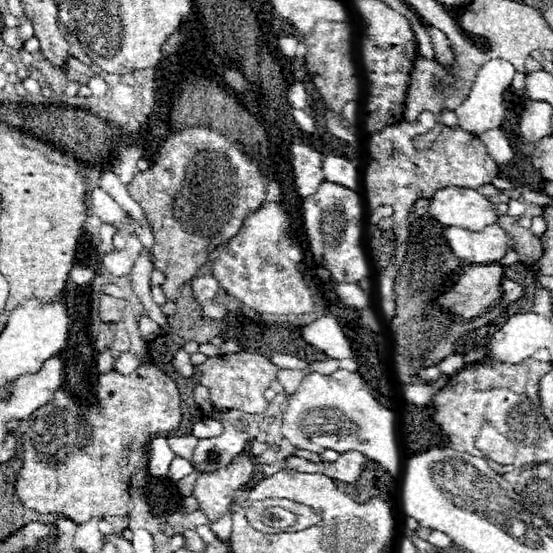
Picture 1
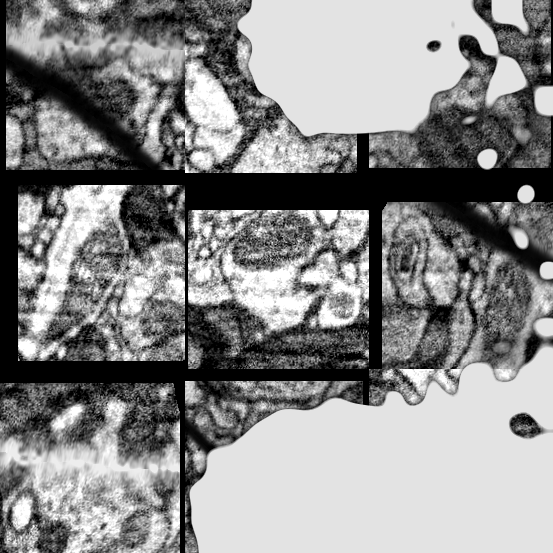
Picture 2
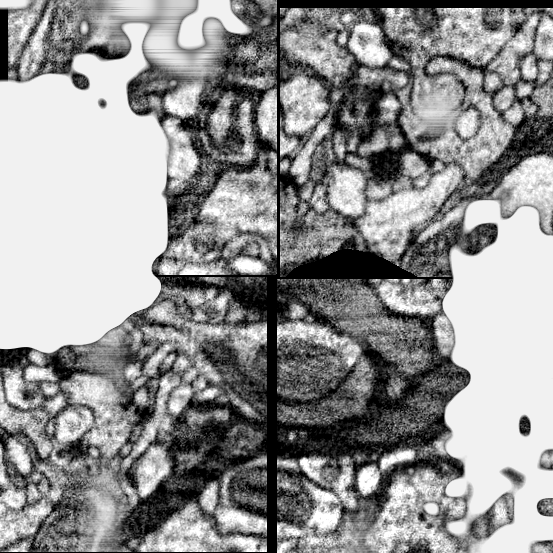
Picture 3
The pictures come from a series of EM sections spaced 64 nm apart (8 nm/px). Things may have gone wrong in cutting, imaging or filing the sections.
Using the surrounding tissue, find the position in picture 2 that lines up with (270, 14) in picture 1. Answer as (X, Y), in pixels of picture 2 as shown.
(99, 395)

